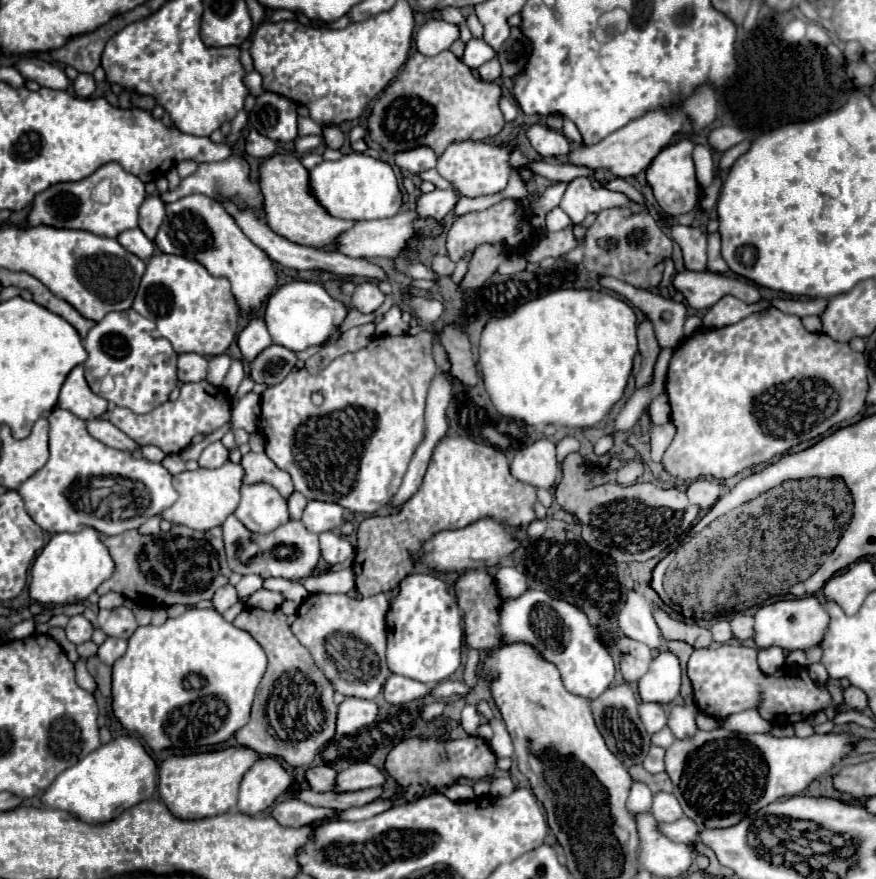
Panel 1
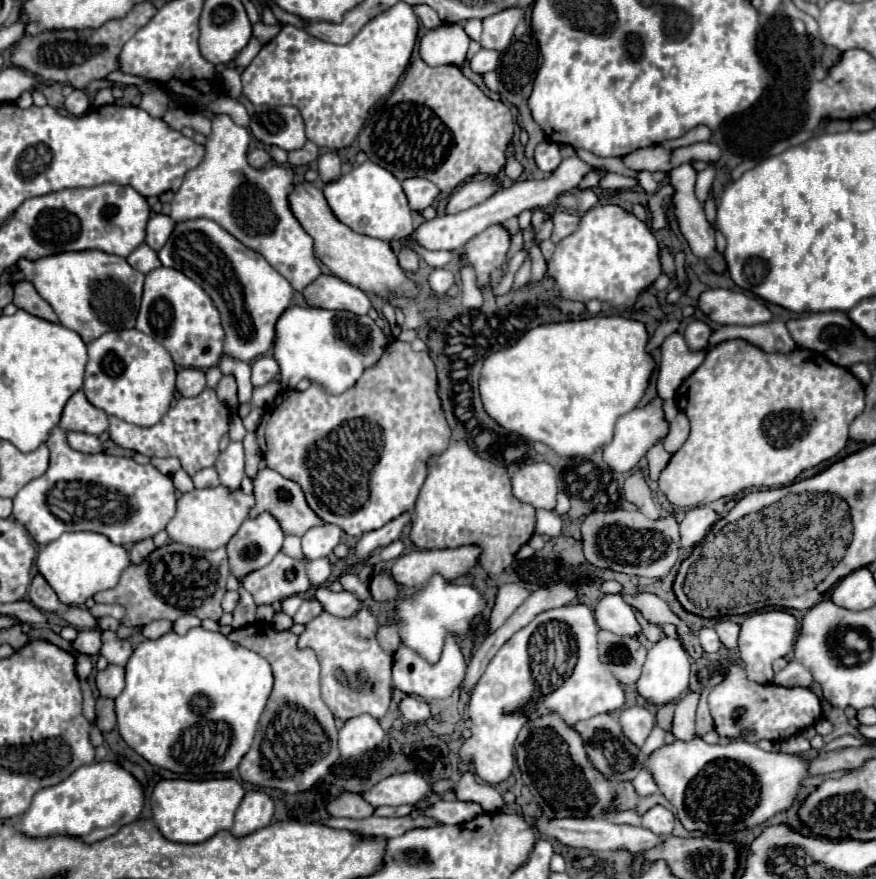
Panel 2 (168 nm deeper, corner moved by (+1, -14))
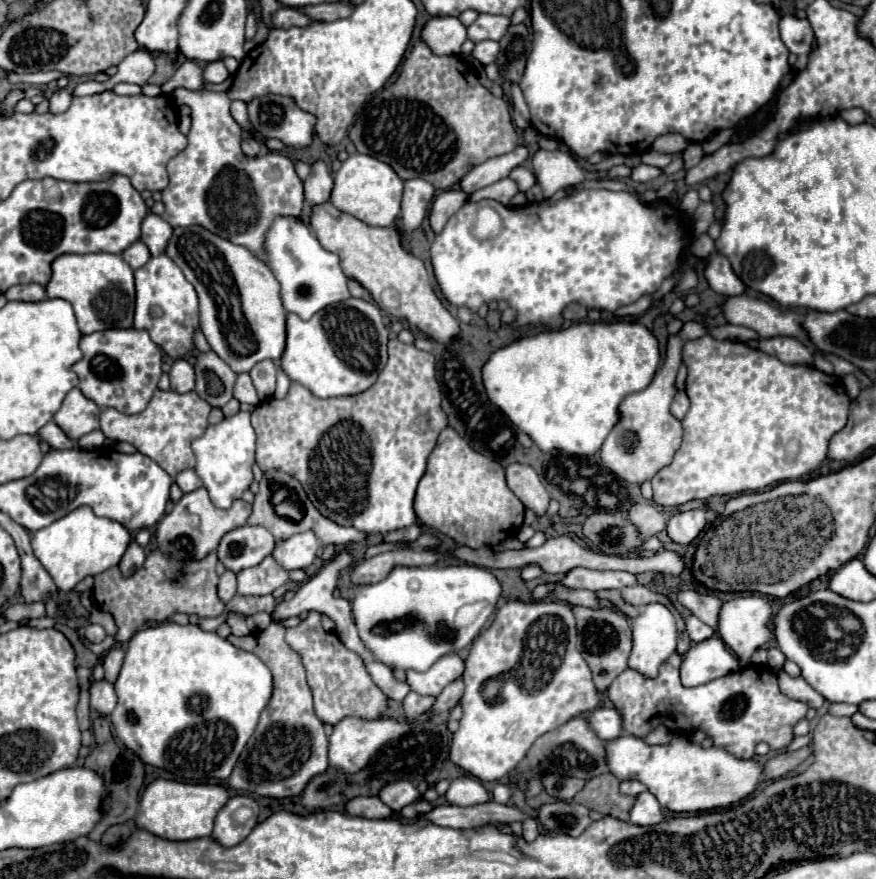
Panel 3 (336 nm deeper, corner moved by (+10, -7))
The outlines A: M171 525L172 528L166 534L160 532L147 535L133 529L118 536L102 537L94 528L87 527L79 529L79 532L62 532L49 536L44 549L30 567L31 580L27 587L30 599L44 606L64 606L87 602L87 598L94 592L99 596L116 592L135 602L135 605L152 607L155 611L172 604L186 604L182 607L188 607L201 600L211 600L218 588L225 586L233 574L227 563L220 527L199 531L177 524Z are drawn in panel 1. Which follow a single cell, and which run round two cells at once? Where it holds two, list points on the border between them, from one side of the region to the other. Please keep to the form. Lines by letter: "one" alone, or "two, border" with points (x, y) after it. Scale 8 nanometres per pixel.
A: two, border (102, 537), (100, 541), (107, 549), (114, 568), (111, 575), (95, 591)

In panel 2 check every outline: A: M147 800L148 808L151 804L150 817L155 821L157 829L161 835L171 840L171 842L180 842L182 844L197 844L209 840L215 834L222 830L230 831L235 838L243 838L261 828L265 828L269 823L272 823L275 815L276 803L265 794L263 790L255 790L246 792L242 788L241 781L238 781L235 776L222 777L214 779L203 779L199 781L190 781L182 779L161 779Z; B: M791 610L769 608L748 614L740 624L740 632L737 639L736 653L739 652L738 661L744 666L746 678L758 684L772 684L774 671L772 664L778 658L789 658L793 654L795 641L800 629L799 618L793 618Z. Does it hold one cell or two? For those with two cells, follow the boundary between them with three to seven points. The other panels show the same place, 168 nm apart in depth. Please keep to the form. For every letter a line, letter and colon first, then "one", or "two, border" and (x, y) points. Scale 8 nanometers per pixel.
A: two, border (246, 793), (234, 811), (230, 830)
B: one

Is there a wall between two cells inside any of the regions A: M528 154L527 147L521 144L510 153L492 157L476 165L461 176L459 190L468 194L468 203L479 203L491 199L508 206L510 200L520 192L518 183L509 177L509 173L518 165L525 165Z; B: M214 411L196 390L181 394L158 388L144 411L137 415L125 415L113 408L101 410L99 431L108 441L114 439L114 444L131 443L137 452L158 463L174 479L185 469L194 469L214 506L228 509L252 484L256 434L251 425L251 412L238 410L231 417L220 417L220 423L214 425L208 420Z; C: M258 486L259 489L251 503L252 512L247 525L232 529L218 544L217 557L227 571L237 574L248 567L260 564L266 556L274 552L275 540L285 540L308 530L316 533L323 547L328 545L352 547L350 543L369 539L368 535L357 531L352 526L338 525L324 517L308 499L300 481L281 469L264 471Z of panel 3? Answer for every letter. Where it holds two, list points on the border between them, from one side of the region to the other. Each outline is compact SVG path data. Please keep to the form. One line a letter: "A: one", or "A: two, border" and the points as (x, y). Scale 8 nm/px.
A: two, border (508, 177), (500, 178), (468, 194)
B: two, border (210, 421), (204, 432), (190, 445), (195, 457), (194, 468)
C: two, border (247, 524), (261, 524), (265, 526), (275, 539)

